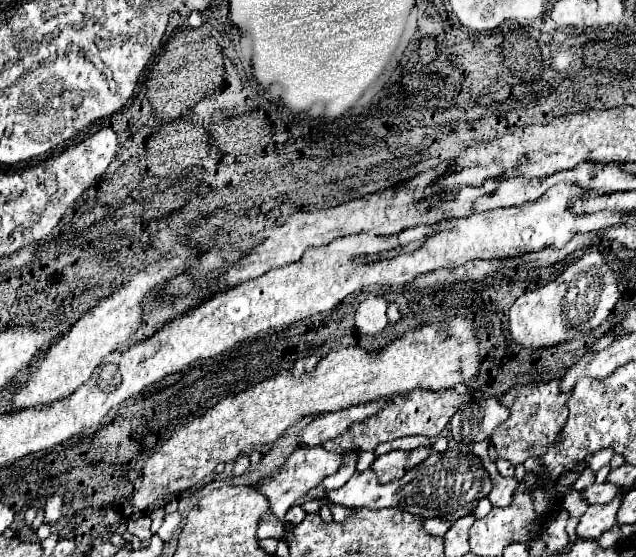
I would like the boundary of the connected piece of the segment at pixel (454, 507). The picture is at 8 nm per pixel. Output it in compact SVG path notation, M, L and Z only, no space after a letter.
M452 443L446 453L432 453L432 457L424 461L424 465L418 465L418 469L406 473L402 481L382 485L376 473L372 473L372 469L366 469L362 473L356 471L344 487L324 491L324 495L330 503L344 505L350 509L408 509L408 513L416 513L424 519L448 517L448 521L456 521L460 517L472 515L478 501L482 497L488 497L490 489L492 481L488 477L488 471L484 469L480 457L472 453L472 447Z

